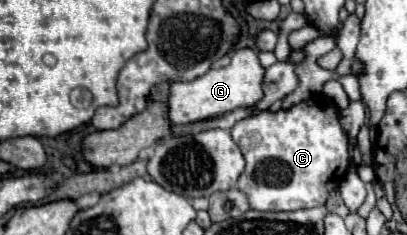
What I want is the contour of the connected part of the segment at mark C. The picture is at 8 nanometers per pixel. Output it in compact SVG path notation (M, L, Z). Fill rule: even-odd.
M314 96L304 100L288 110L278 112L260 112L258 116L250 116L240 120L232 128L232 138L242 150L246 158L246 170L238 180L238 188L248 196L252 210L300 210L300 208L314 208L326 204L326 198L332 188L336 188L350 164L348 154L348 136L340 126L336 106L326 100L324 96Z

